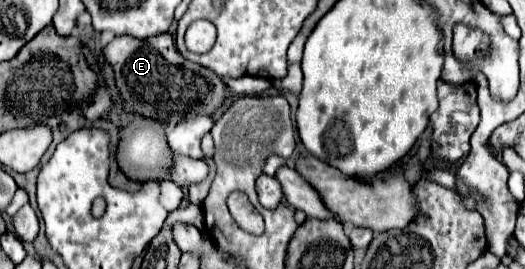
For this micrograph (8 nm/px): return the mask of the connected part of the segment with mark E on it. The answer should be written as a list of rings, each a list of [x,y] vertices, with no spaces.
[[[161,33],[149,39],[137,39],[127,35],[115,37],[103,53],[115,71],[117,87],[129,107],[161,123],[179,121],[197,113],[213,115],[227,93],[221,77],[181,57],[181,53],[175,49],[171,33]]]

